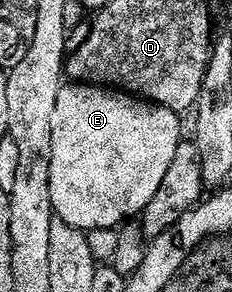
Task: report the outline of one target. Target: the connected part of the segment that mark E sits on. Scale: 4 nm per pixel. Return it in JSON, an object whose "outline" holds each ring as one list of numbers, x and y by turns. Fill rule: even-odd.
{"outline":[[72,81,62,85,59,89,59,97,55,101,55,117,51,117,51,205,54,216,84,232,109,227,117,229,136,220,147,209,147,205,151,205,155,193,159,193,159,185,163,185,163,177,167,177,167,168,175,157,175,149,179,149,179,145,183,142,181,119,182,116,176,111,162,107,159,103,150,103,147,99,124,91]]}

